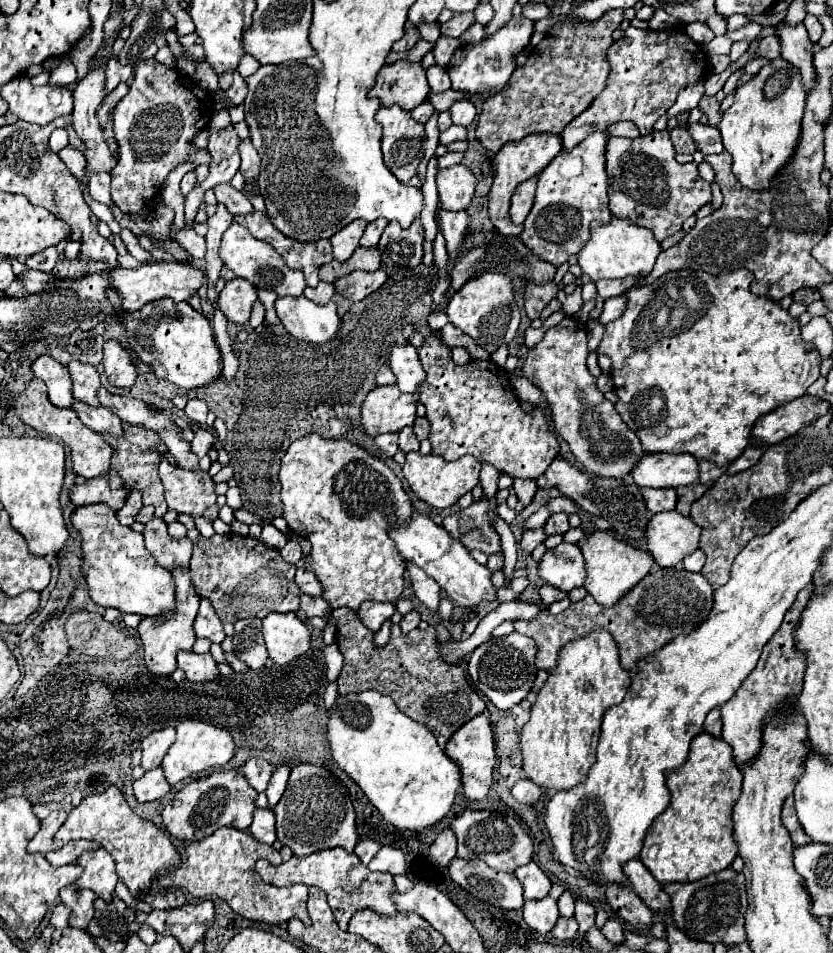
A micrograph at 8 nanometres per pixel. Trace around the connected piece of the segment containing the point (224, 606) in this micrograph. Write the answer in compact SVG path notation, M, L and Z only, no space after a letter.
M215 534L213 538L199 538L193 546L191 582L199 596L207 596L221 618L221 622L235 622L239 618L265 618L269 612L299 610L299 586L295 584L295 566L283 562L279 550L263 542L239 534Z

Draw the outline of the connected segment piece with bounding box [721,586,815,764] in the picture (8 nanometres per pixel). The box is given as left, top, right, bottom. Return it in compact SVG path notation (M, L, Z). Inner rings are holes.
M807 586L807 588L803 588L803 592L799 592L795 604L787 610L787 616L779 628L779 632L775 632L775 636L763 648L763 654L761 654L757 666L753 668L753 672L743 680L743 684L737 688L733 698L721 706L723 740L733 748L735 762L739 762L739 764L745 764L751 758L755 758L755 754L761 746L763 720L767 716L771 716L771 712L775 712L777 706L783 704L789 696L801 694L807 660L805 660L805 652L799 652L795 646L795 630L797 630L801 612L813 598L813 592L815 592L815 586Z

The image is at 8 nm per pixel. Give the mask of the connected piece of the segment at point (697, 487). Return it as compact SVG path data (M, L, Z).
M690 484L683 486L683 488L677 488L677 496L679 496L679 502L677 502L677 512L681 512L683 516L689 516L689 508L695 500L699 500L699 496L705 493L705 490L709 490L709 486L703 486L703 484Z

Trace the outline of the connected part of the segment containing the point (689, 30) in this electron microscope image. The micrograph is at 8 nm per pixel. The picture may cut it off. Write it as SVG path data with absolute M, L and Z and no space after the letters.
M693 22L686 25L686 33L692 39L700 45L708 44L715 34L709 28L706 23Z

